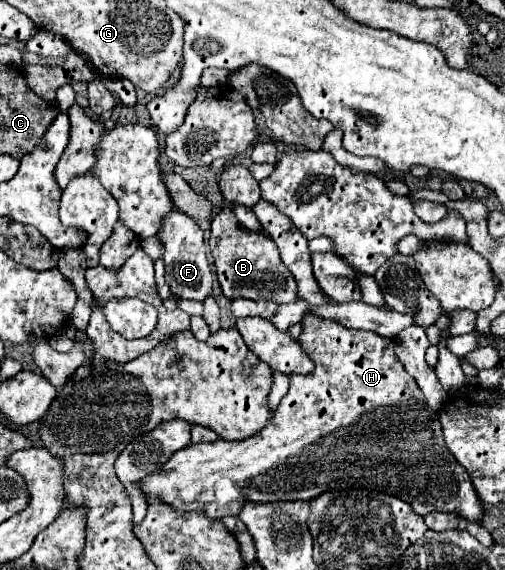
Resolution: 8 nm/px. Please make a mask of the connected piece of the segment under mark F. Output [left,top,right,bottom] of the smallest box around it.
[159,211,213,301]

